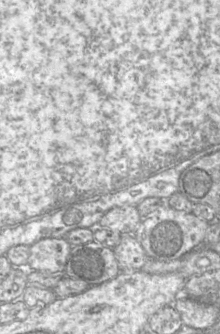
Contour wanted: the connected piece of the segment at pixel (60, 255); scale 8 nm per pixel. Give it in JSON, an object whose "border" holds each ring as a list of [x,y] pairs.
{"border":[[[65,238],[41,239],[30,246],[27,269],[62,274],[71,248]]]}

